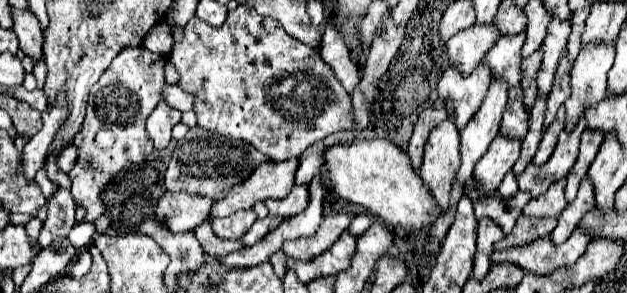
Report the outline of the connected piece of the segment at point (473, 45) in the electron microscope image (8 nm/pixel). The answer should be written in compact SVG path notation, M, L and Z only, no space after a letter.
M473 25L469 29L459 31L453 39L447 43L447 53L451 65L455 65L463 77L467 77L479 63L481 57L493 47L493 41L499 39L497 29L493 25Z

